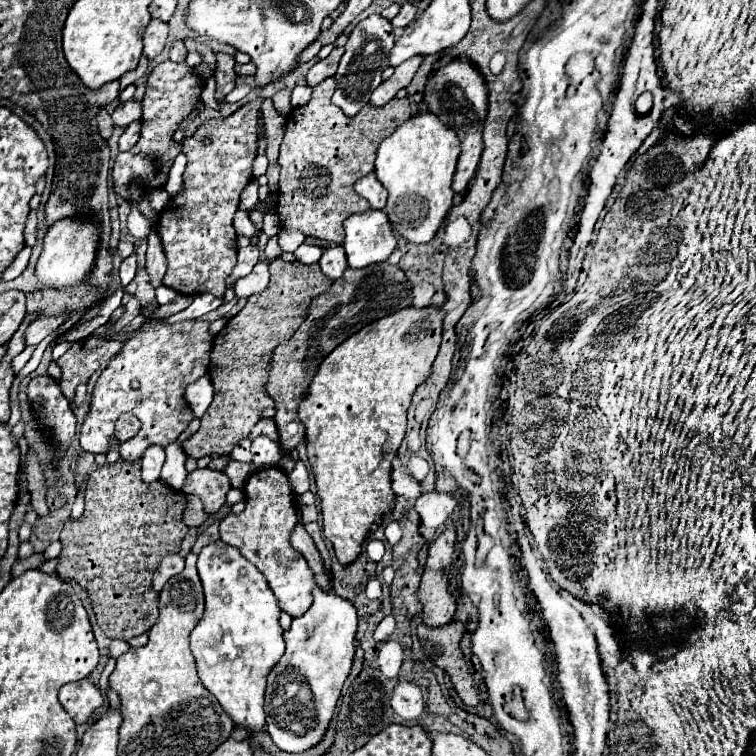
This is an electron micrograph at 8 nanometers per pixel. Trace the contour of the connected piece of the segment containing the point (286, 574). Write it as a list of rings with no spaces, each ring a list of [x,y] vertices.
[[[265,467],[255,469],[245,485],[245,509],[239,515],[227,515],[219,525],[221,539],[243,551],[243,557],[265,575],[279,607],[291,617],[299,617],[311,607],[311,589],[317,585],[305,557],[289,543],[297,523],[299,515],[285,471],[279,467]]]

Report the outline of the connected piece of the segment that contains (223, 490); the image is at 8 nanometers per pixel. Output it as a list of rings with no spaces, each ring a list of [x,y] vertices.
[[[195,469],[187,475],[183,491],[201,497],[205,513],[211,515],[225,505],[225,495],[231,489],[229,477],[221,471],[211,469]]]

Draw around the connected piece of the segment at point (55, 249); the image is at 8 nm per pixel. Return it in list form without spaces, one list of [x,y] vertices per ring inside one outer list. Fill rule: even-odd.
[[[57,221],[43,239],[43,251],[35,265],[35,277],[45,289],[65,291],[81,285],[95,257],[95,225],[79,225],[79,221]]]

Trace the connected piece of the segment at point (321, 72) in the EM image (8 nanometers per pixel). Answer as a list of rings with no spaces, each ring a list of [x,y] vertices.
[[[335,47],[331,51],[331,55],[319,63],[315,63],[309,71],[307,71],[307,85],[317,85],[319,81],[323,81],[325,77],[331,77],[335,75],[335,69],[337,69],[337,63],[339,63],[339,57],[343,55],[343,47]]]

